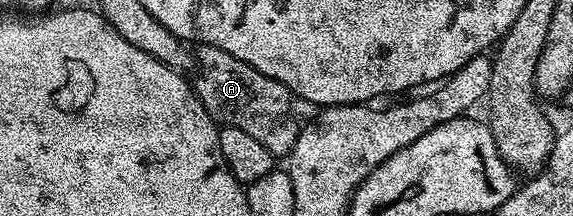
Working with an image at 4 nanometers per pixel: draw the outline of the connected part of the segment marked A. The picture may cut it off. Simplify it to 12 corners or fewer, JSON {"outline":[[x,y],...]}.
{"outline":[[214,45],[192,52],[211,121],[272,142],[287,86]]}

